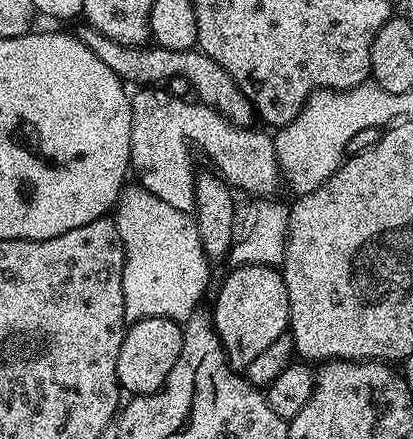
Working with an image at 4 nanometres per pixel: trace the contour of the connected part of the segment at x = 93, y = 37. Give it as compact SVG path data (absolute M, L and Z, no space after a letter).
M89 26L77 29L76 35L80 42L84 42L84 46L88 46L88 50L92 50L92 54L96 54L96 58L100 58L100 62L104 62L104 66L108 66L108 70L116 73L127 85L158 86L172 78L188 78L191 93L212 110L218 111L232 123L247 126L255 123L256 113L244 90L232 82L228 70L224 70L220 62L212 62L212 58L208 58L208 54L201 50L168 50L157 46L129 48L120 42L112 42L112 38Z

